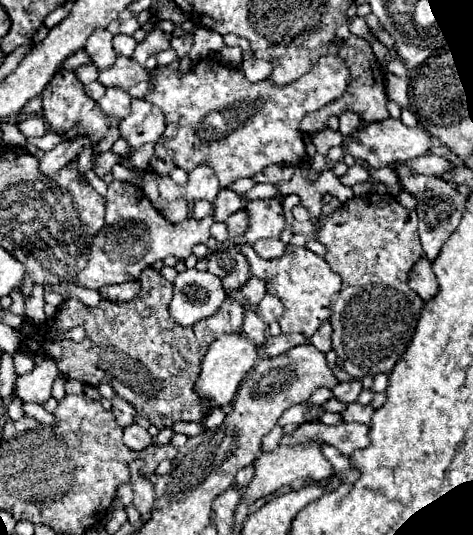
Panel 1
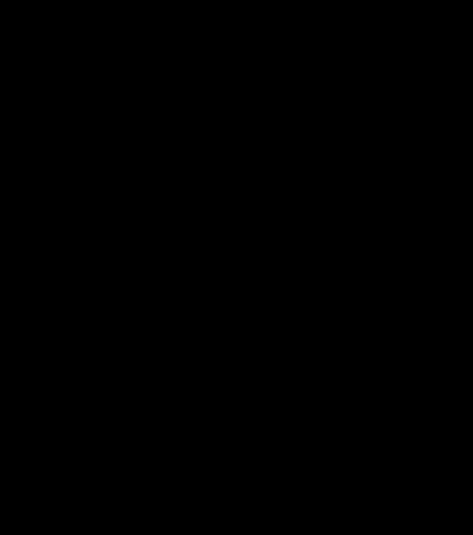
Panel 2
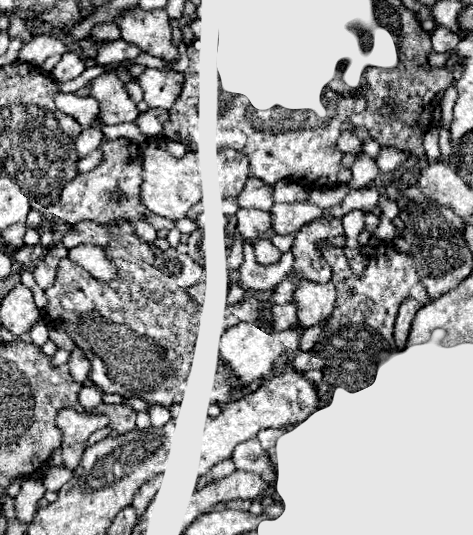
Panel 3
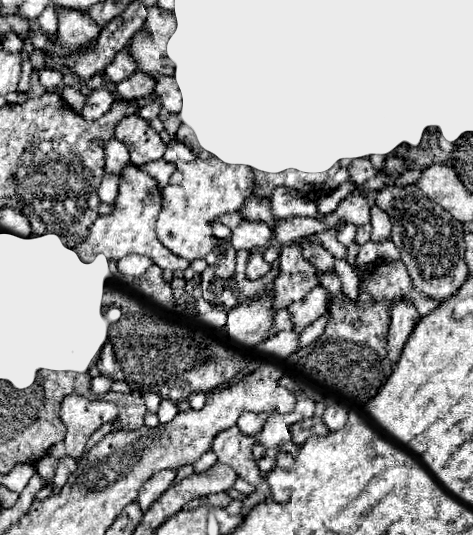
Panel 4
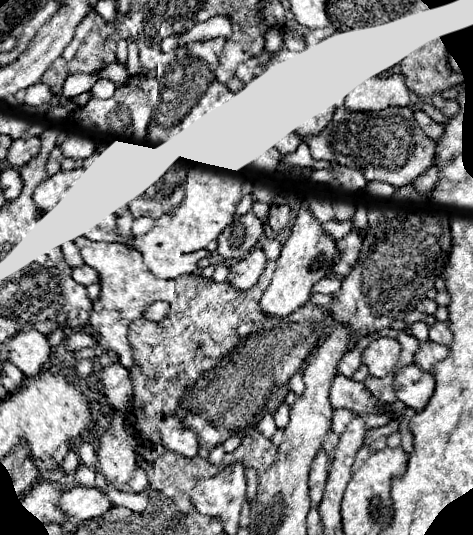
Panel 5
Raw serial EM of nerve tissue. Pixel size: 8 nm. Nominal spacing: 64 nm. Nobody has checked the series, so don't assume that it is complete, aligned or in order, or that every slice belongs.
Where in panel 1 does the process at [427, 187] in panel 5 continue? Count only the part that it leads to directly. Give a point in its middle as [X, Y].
[374, 241]

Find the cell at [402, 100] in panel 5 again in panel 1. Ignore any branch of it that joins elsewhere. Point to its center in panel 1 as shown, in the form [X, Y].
[381, 144]

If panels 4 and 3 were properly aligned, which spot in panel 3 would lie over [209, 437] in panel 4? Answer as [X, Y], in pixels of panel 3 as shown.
[230, 446]

